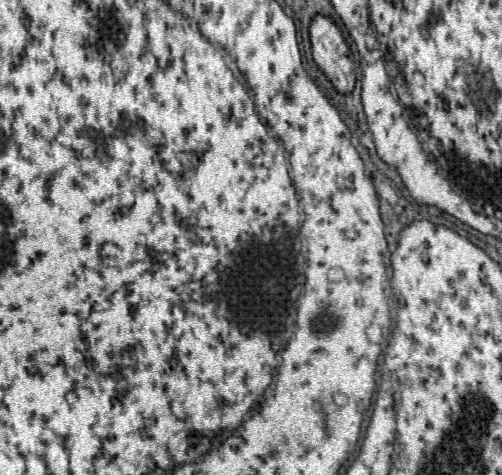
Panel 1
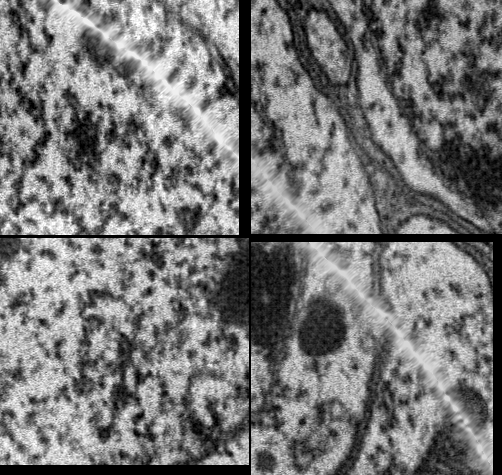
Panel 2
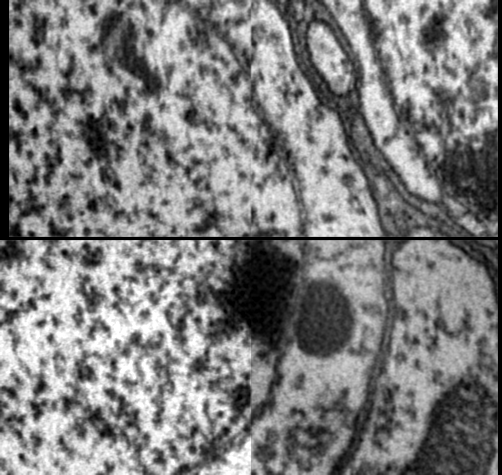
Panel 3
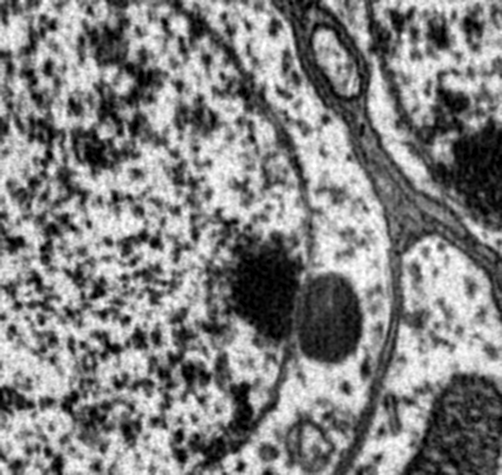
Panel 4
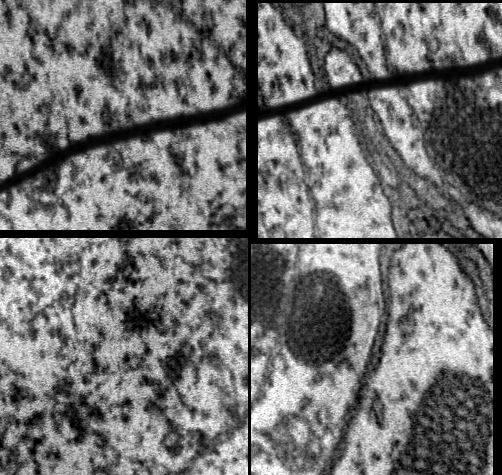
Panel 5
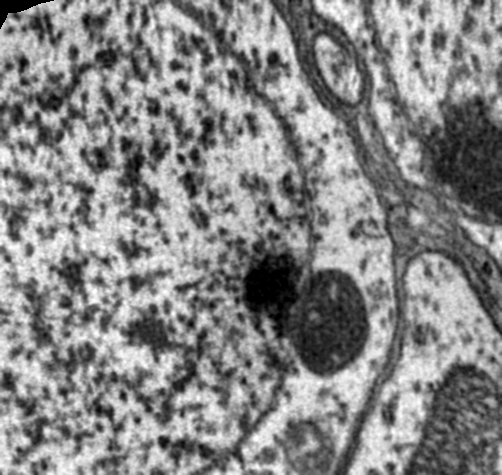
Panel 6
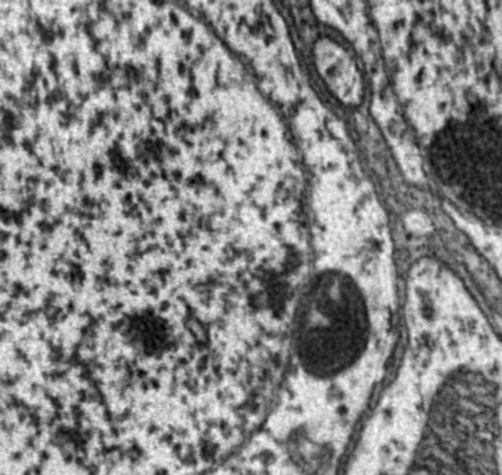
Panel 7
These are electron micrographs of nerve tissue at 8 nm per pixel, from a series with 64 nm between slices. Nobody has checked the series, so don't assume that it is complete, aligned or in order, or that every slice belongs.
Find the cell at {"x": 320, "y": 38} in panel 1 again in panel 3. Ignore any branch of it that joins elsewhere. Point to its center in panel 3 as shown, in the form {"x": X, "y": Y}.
{"x": 328, "y": 57}

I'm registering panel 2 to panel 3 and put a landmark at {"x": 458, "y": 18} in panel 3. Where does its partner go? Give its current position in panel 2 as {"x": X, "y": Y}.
{"x": 458, "y": 10}

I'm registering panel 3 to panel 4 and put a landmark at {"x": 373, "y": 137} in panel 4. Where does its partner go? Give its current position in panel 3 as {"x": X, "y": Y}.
{"x": 368, "y": 136}

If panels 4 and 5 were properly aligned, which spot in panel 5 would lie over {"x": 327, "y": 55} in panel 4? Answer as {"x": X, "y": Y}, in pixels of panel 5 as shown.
{"x": 340, "y": 75}

